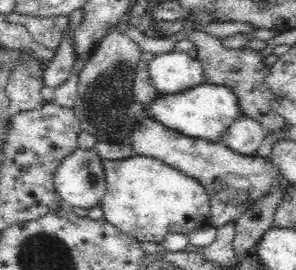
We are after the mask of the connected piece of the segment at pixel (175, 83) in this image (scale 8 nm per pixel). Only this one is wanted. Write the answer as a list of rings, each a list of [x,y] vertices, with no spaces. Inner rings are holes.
[[[170,51],[148,62],[150,78],[159,94],[174,94],[191,89],[205,80],[202,63],[194,54]]]

